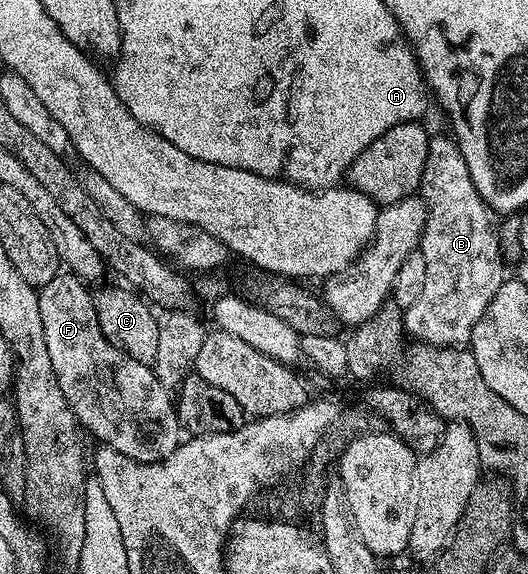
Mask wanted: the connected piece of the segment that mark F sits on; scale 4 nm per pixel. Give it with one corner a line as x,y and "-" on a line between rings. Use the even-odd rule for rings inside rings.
63,270
53,278
53,282
38,289
43,337
49,350
49,362
53,362
53,374
57,374
57,386
61,386
61,394
65,394
65,402
69,402
75,419
88,433
91,431
99,439
100,445
125,454
125,458
146,464
169,458
169,454
173,454
181,442
179,413
173,403
172,393
161,386
148,365
137,362
137,358
129,358
129,354
113,346
109,338
101,334
95,297
92,289
87,288
90,287
78,276

